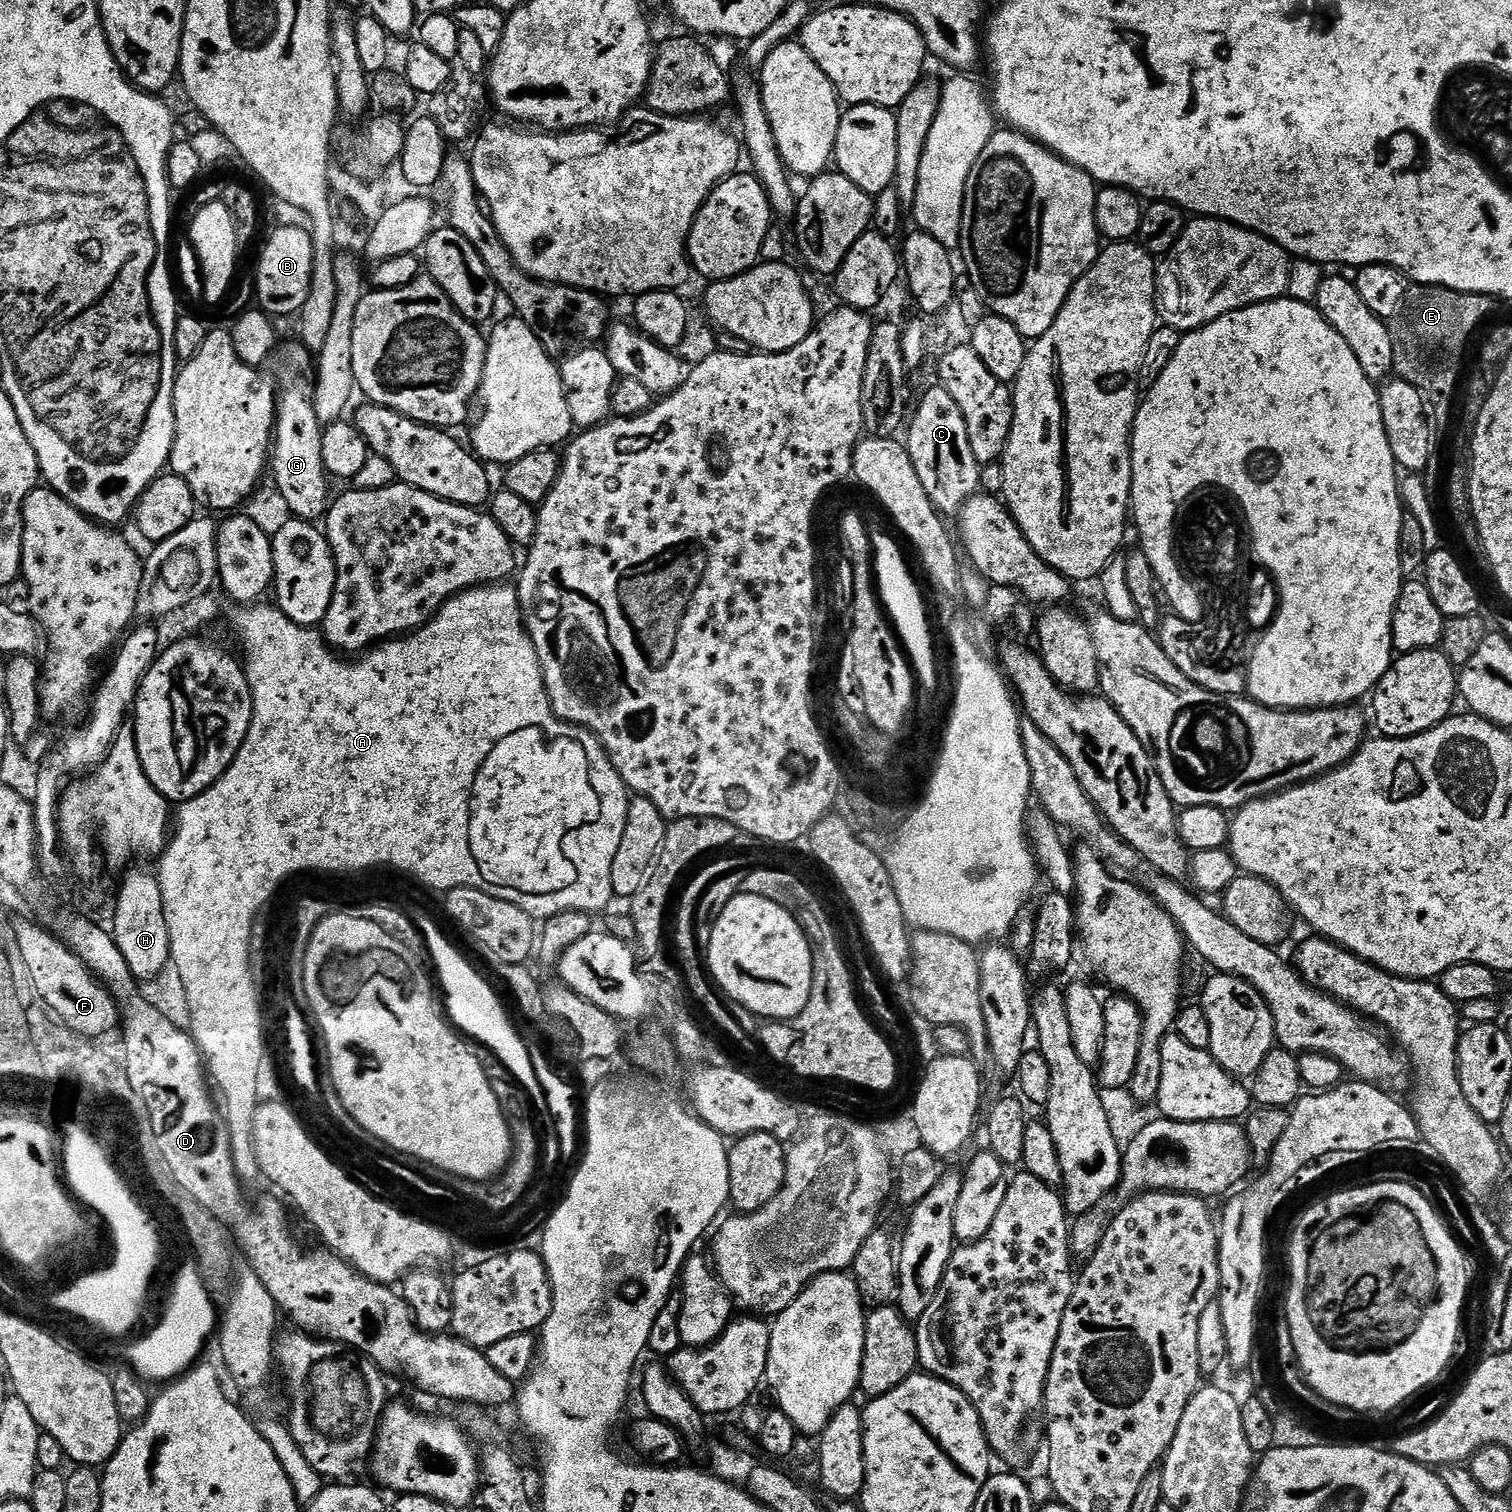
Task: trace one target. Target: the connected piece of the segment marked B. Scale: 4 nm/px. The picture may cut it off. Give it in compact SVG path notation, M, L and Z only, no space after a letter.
M296 224L274 229L256 264L256 300L260 303L257 305L273 318L295 317L310 294L313 274L314 242L311 231Z

